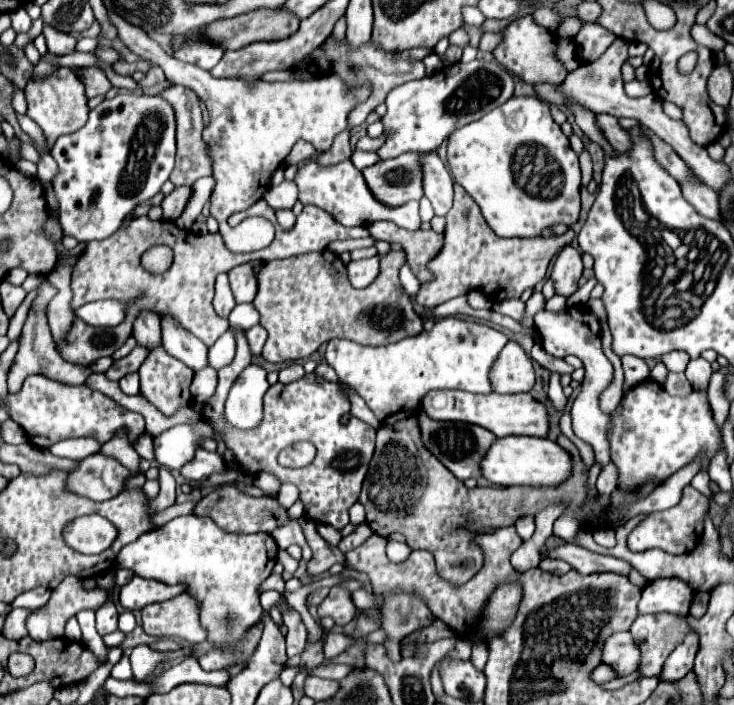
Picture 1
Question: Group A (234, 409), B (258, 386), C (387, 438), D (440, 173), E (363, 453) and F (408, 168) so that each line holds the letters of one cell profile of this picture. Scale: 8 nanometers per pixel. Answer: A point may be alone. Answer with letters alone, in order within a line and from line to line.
A B
C
D
E
F

